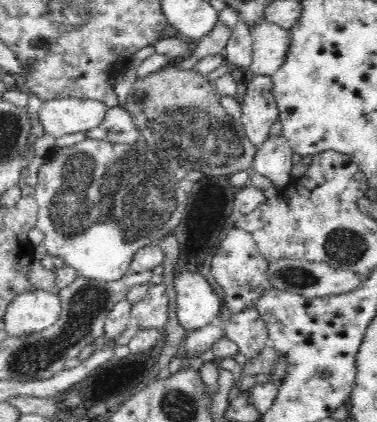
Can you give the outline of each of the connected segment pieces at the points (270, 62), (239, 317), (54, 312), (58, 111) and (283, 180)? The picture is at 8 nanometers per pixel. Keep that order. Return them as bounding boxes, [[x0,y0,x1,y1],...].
[[249,20,289,76],[225,307,269,359],[2,290,61,336],[38,98,108,138],[253,136,293,191]]

